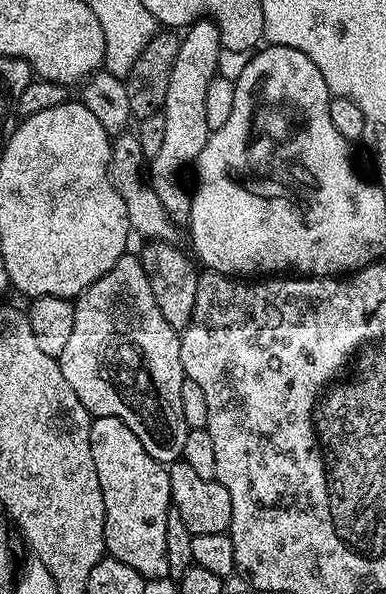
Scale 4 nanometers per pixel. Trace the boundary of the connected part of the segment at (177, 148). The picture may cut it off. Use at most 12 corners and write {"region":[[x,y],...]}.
{"region":[[202,17],[184,28],[151,160],[153,191],[178,225],[193,197],[181,184],[211,134],[206,98],[221,34]]}

